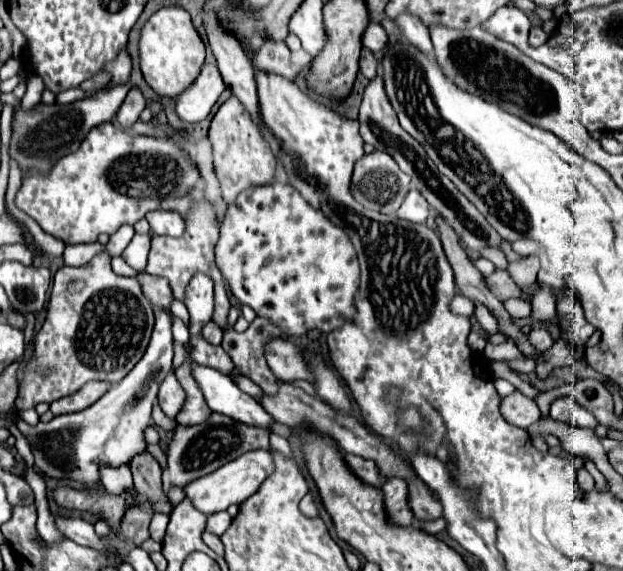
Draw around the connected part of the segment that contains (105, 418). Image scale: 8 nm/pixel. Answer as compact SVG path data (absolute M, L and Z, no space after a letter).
M155 308L155 328L153 328L153 336L151 342L147 346L145 356L135 364L135 368L115 386L109 388L107 394L103 394L93 406L81 410L81 412L73 412L73 414L61 414L55 416L53 420L39 422L35 426L31 426L31 452L35 456L35 466L57 480L73 480L79 484L85 484L89 488L99 486L99 466L109 464L109 466L119 466L119 464L129 464L129 460L145 450L145 440L143 440L143 430L149 426L151 422L151 406L157 400L157 390L159 384L163 382L163 378L171 372L171 364L173 364L173 334L171 334L171 312L169 310L159 310Z

